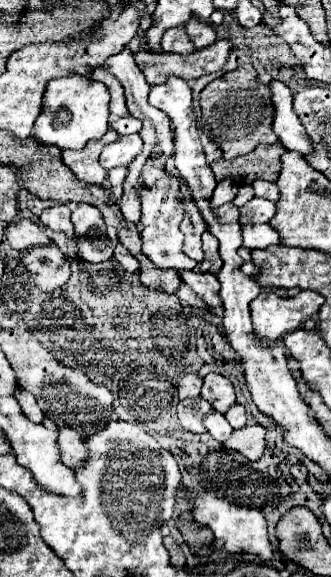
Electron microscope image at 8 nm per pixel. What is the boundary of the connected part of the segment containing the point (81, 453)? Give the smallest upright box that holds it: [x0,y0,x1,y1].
[58,428,88,468]

